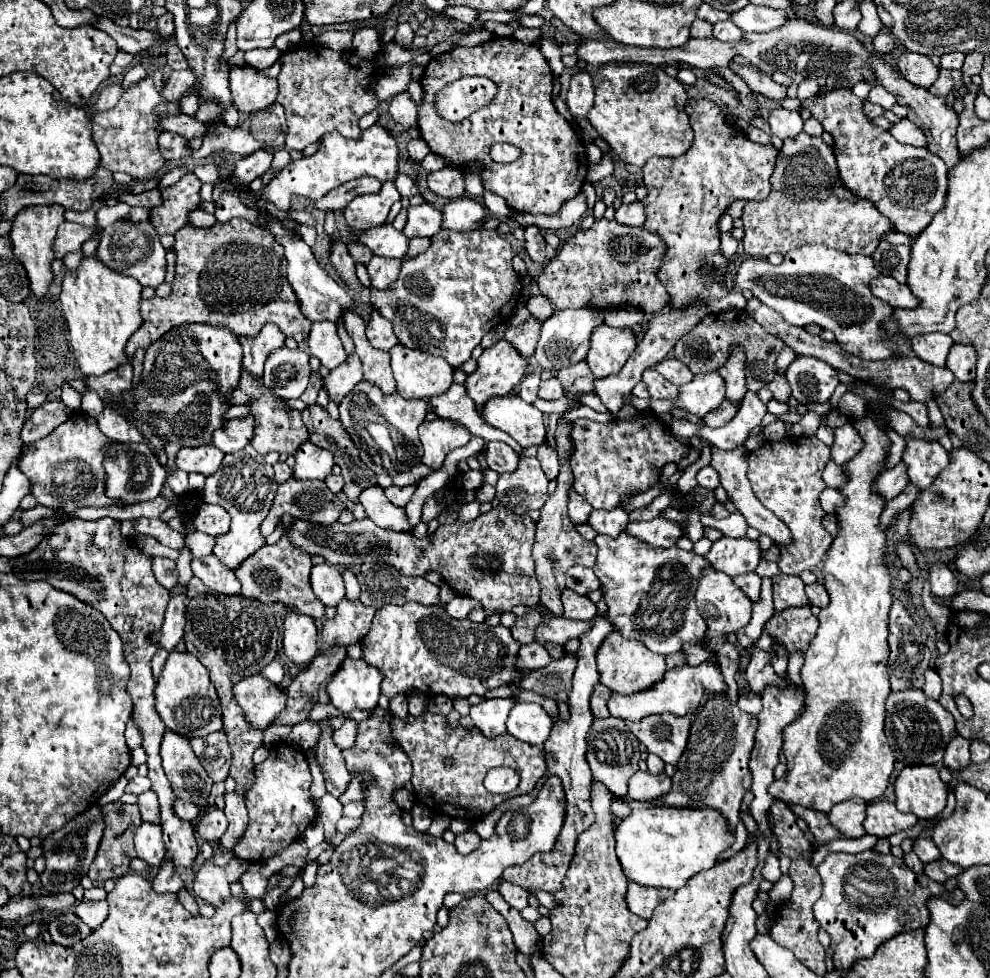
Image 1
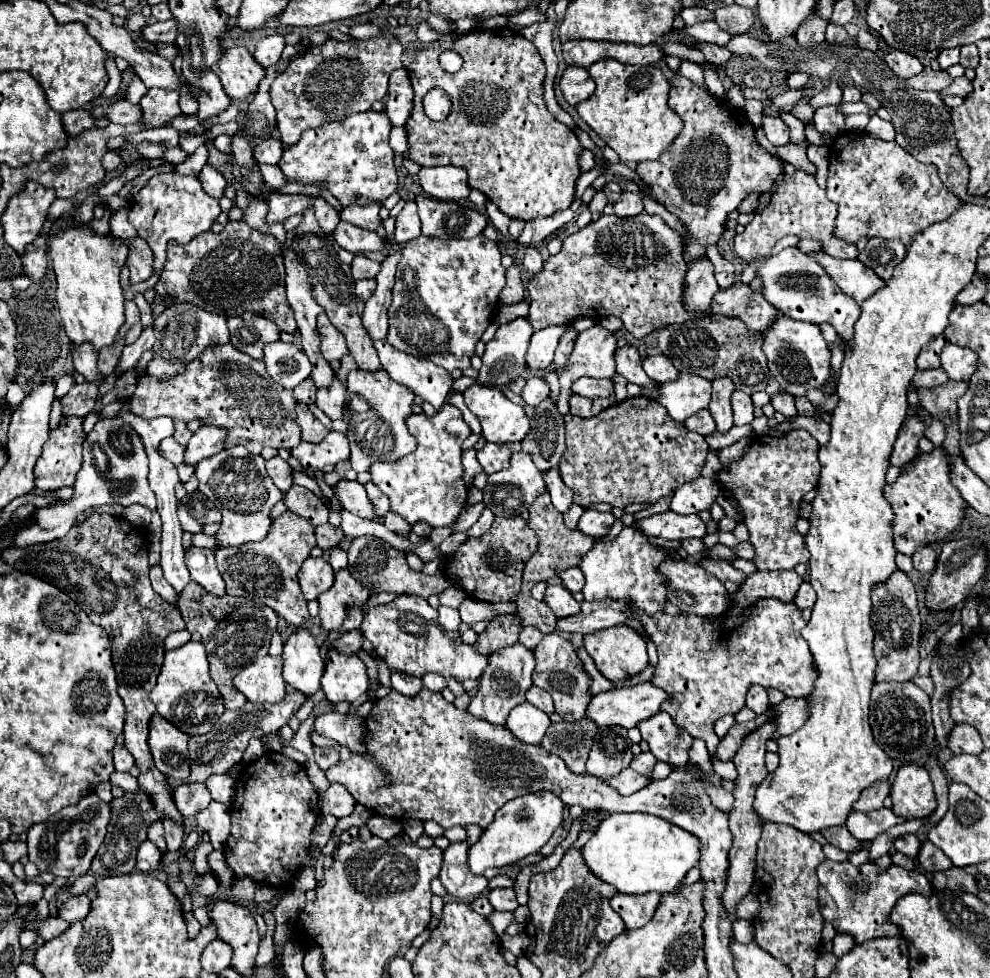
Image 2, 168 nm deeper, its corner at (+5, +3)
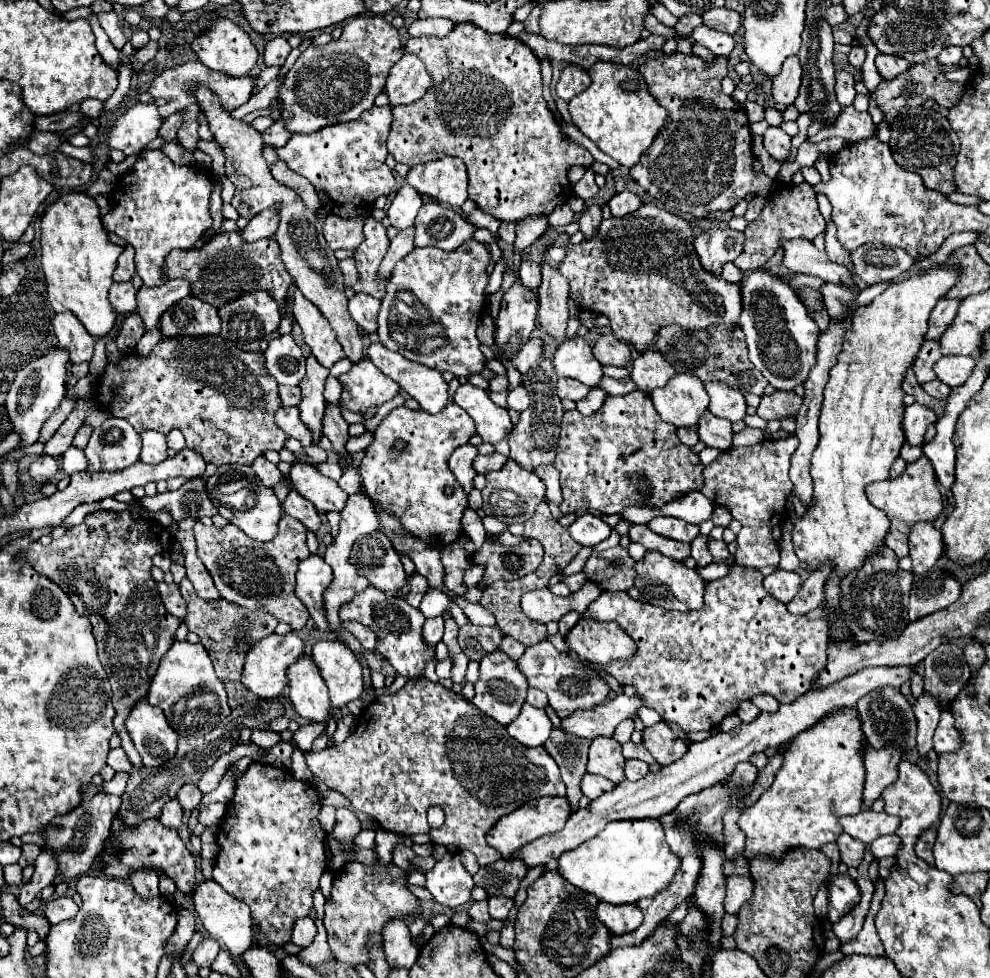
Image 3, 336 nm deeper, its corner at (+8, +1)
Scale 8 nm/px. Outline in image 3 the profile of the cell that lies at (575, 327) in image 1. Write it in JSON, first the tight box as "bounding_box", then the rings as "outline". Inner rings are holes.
{"bounding_box":[512,338,542,376],"outline":[[[532,338],[528,340],[528,344],[524,344],[524,348],[520,348],[520,352],[512,358],[514,368],[524,376],[528,374],[530,368],[534,368],[534,364],[538,364],[542,360],[542,340],[540,338]]]}

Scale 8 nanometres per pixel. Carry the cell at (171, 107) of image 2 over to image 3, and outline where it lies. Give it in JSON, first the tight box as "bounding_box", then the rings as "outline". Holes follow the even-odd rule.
{"bounding_box":[108,104,162,156],"outline":[[[136,104],[112,124],[108,144],[110,148],[122,150],[126,156],[138,154],[158,136],[160,126],[162,118],[154,104]]]}

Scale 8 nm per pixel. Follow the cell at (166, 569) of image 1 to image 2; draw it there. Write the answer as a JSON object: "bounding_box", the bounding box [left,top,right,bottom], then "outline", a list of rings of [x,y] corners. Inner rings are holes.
{"bounding_box":[149,564,177,604],"outline":[[[155,564],[155,566],[151,566],[151,570],[149,570],[149,576],[151,576],[151,584],[153,584],[153,590],[163,598],[163,600],[167,600],[169,604],[175,604],[177,602],[177,594],[175,594],[175,590],[171,590],[171,586],[169,586],[169,582],[165,580],[165,576],[163,576],[163,570],[161,570],[161,566],[159,564]]]}

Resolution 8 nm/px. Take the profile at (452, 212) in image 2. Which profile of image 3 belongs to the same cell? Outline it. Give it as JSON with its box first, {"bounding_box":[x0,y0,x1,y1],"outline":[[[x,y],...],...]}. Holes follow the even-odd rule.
{"bounding_box":[416,202,476,250],"outline":[[[438,202],[422,204],[416,216],[416,246],[432,246],[440,250],[454,250],[462,242],[470,240],[476,226],[468,224],[466,218],[452,206]]]}

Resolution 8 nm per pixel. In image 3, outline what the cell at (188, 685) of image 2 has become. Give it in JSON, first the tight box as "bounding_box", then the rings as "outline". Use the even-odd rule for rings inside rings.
{"bounding_box":[146,640,230,736],"outline":[[[176,640],[160,660],[146,698],[152,706],[164,710],[168,724],[180,736],[204,736],[230,714],[224,684],[216,676],[208,652],[202,648],[202,644],[190,644],[188,640]]]}

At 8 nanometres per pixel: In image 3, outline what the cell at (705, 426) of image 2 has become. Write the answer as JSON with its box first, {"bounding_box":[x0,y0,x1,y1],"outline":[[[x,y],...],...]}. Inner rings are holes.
{"bounding_box":[676,426,698,446],"outline":[[[684,426],[684,428],[680,428],[676,434],[678,434],[680,442],[686,444],[686,446],[694,446],[694,444],[698,442],[698,440],[696,440],[696,426]]]}

